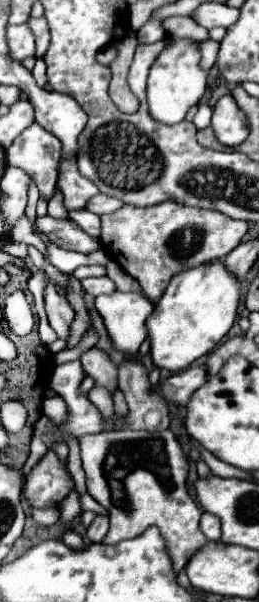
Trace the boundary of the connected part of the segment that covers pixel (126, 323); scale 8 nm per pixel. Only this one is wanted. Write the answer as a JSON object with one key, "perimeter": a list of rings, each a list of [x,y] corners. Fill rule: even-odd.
{"perimeter":[[[141,292],[103,294],[95,298],[95,308],[101,314],[105,328],[125,356],[133,356],[147,338],[145,322],[153,312],[153,304]]]}

